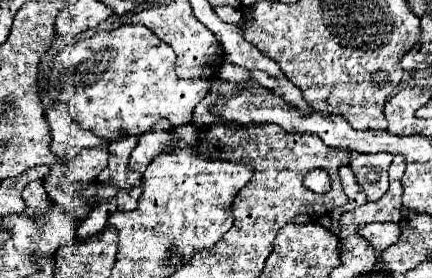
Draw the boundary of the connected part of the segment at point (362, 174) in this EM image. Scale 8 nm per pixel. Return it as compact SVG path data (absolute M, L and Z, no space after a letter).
M352 153L350 167L364 189L368 201L378 201L388 191L388 167L392 163L392 154L376 153L376 155L364 155L364 153Z

